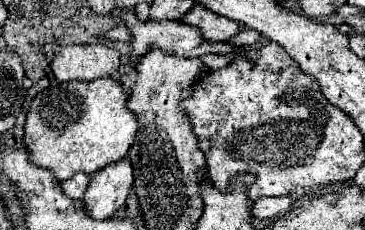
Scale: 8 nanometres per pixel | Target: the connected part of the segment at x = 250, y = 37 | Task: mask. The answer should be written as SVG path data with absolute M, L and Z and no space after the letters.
M243 28L241 34L239 34L239 36L233 36L229 42L233 42L233 44L243 44L243 46L253 46L255 42L259 42L259 38L261 38L261 32L251 30L251 28Z

